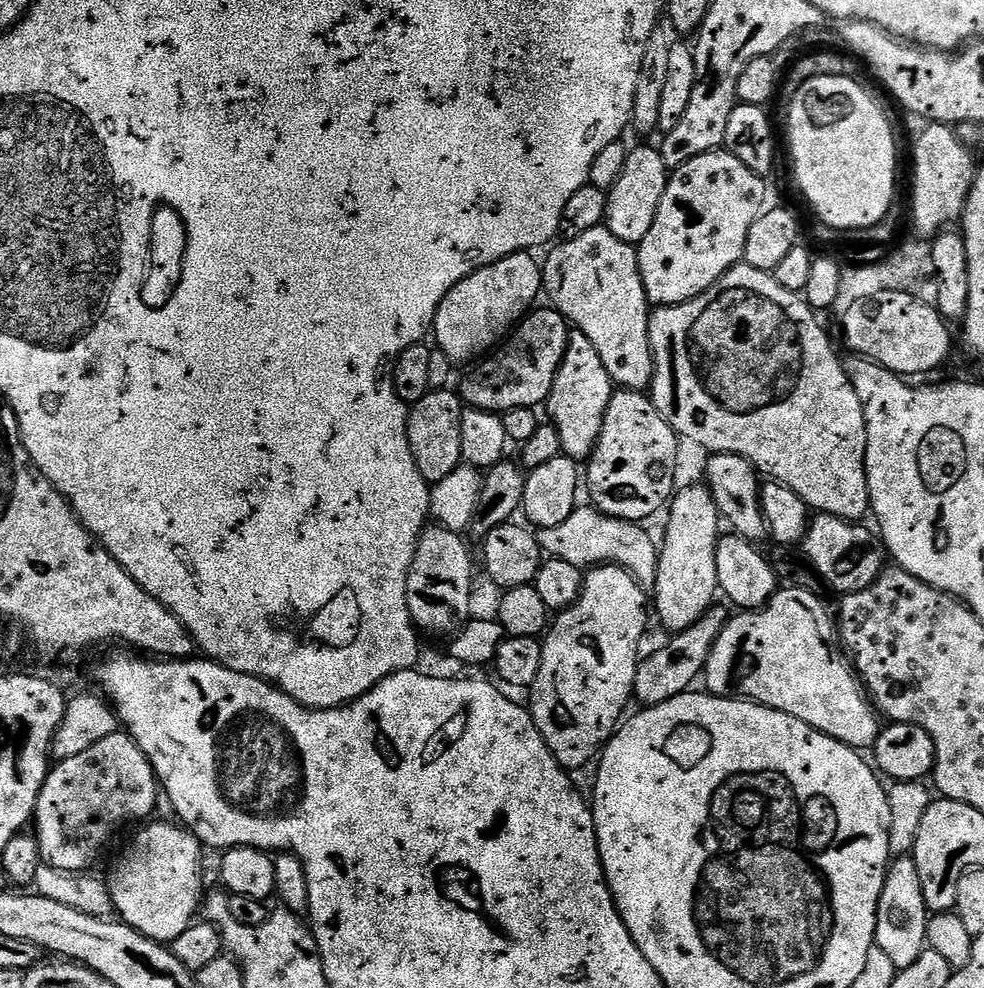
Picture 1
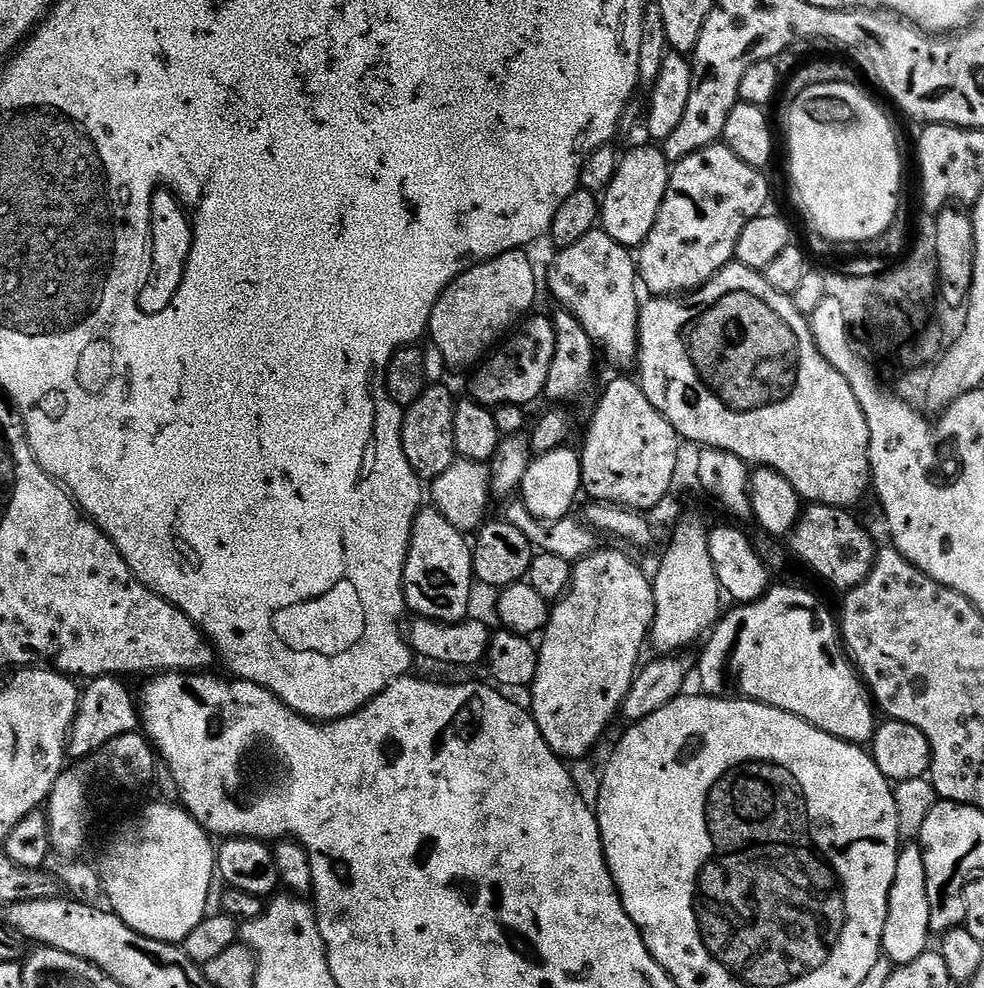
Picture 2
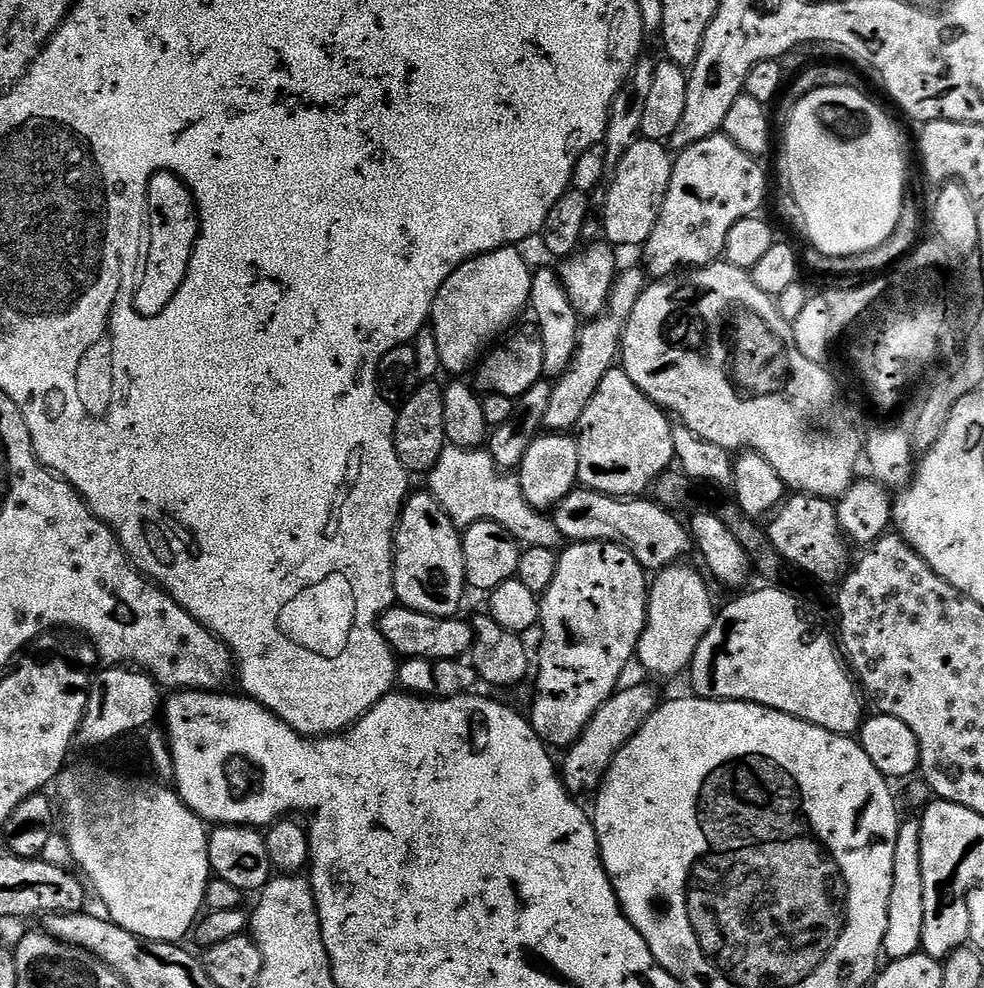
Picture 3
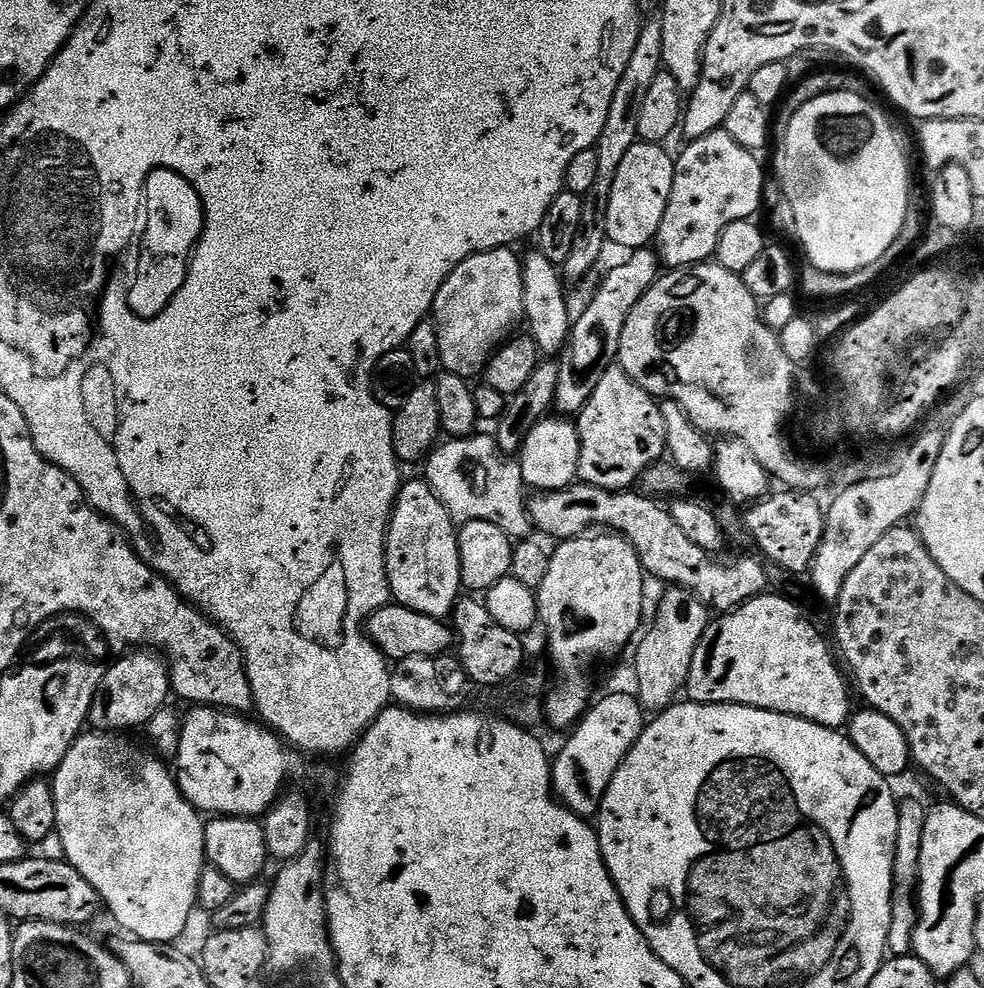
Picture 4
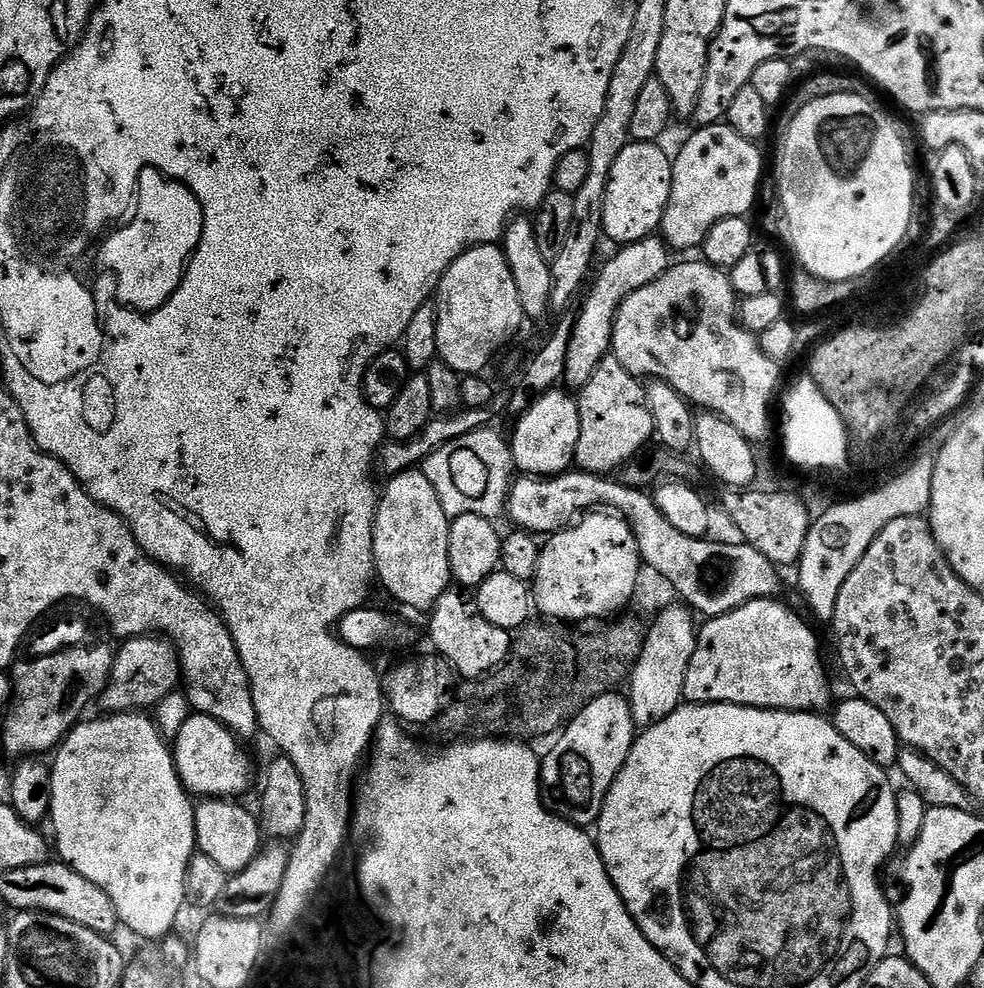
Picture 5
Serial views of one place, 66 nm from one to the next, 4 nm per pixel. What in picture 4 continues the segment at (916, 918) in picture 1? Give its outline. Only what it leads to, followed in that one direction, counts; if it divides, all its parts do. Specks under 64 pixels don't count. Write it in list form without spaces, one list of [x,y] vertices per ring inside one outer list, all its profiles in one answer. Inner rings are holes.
[[[901,799],[898,804],[898,842],[896,861],[892,871],[892,913],[888,931],[888,952],[892,956],[906,956],[912,952],[912,939],[918,915],[918,881],[920,879],[920,851],[926,826],[926,807],[920,800]]]

